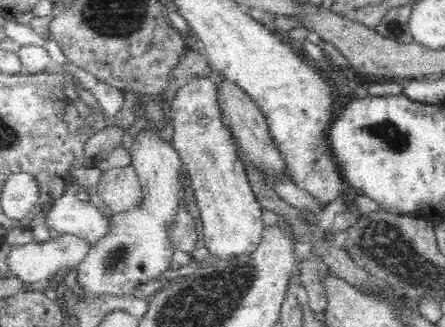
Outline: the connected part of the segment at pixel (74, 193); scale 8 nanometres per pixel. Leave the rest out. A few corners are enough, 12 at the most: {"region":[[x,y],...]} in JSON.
{"region":[[72,181],[51,204],[48,227],[95,245],[112,232],[111,217],[78,199]]}

